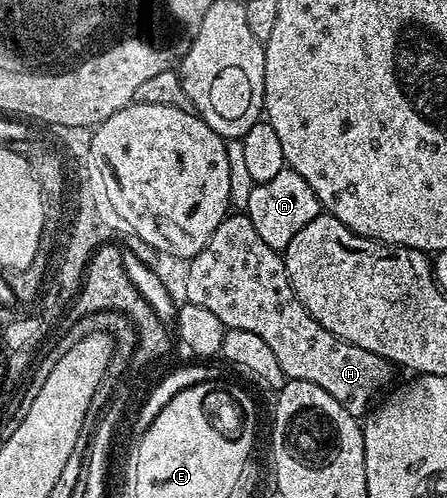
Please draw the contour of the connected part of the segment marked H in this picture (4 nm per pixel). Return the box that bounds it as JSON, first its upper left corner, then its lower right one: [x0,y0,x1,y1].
[187,213,394,417]

